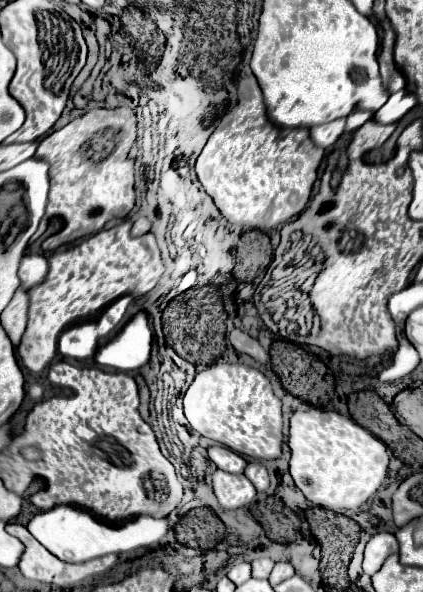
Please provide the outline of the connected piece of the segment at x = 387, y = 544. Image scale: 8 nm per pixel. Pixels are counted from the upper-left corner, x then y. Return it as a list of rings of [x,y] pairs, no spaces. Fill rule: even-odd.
[[[379,532],[371,536],[371,540],[365,546],[365,560],[363,560],[363,570],[373,576],[385,562],[389,554],[399,552],[397,538],[391,532]]]

